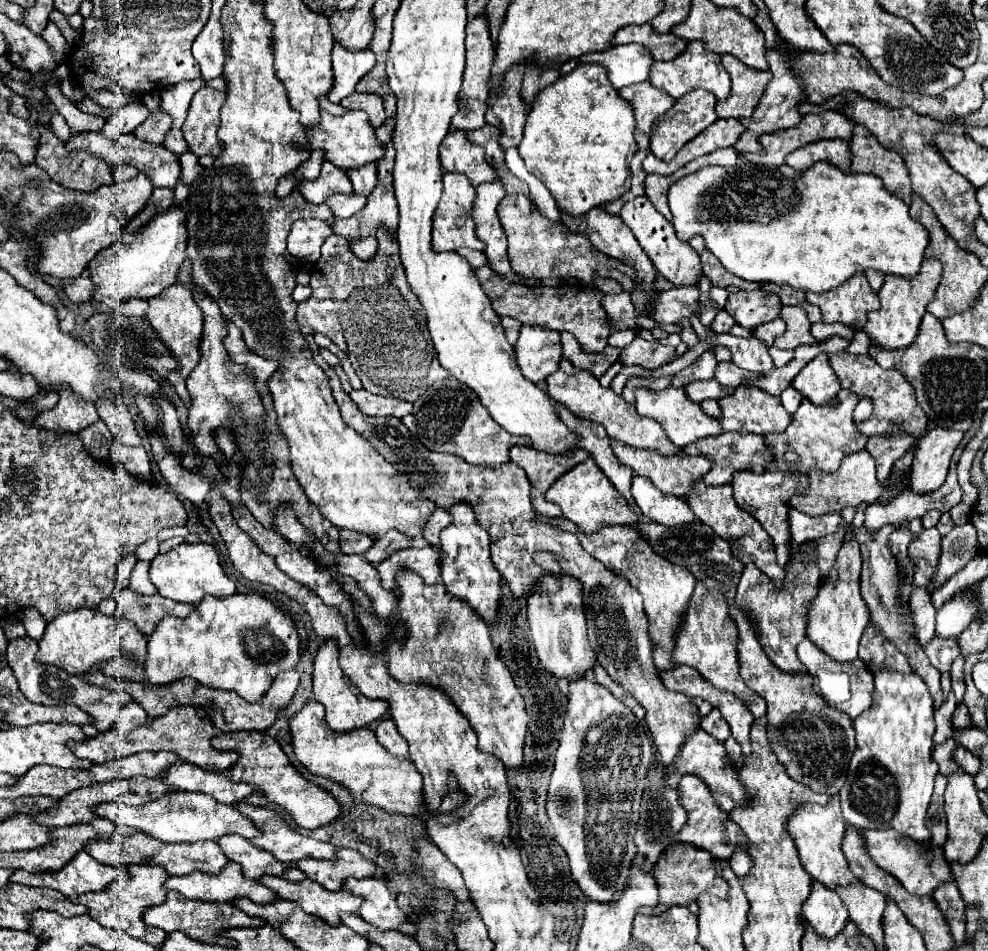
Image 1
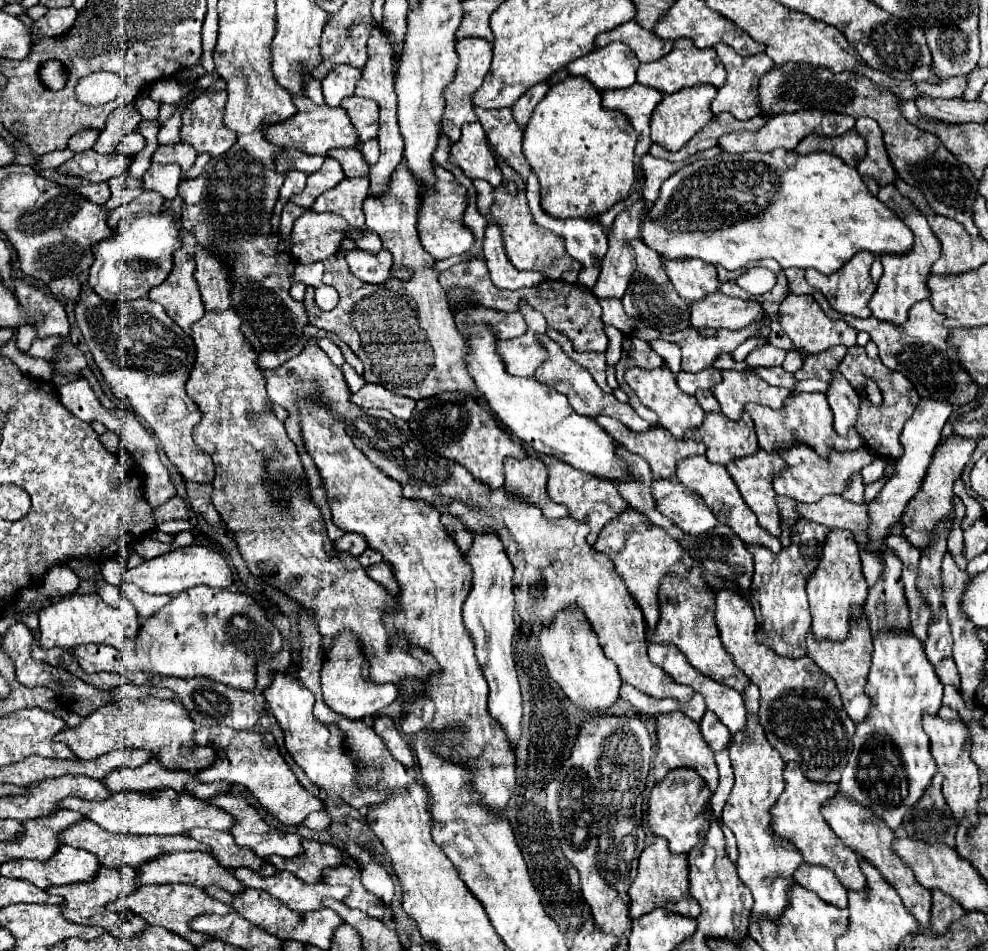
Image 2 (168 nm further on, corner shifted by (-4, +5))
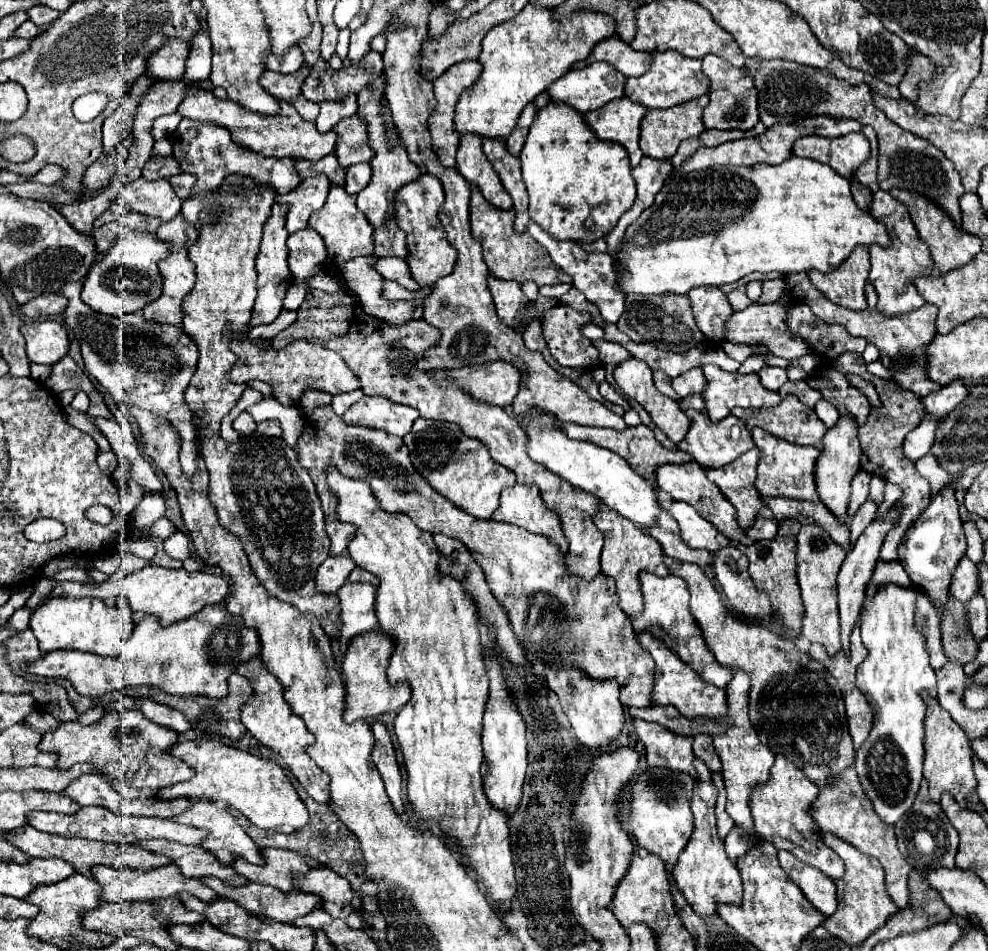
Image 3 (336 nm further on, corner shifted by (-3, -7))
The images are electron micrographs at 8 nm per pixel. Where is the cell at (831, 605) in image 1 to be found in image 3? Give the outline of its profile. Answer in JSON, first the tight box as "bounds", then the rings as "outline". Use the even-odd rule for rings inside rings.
{"bounds":[797,526,845,656],"outline":[[[803,526],[797,536],[797,578],[805,604],[803,636],[809,642],[819,642],[827,648],[827,654],[835,656],[841,648],[839,638],[839,608],[837,608],[837,574],[845,560],[845,550],[835,544],[819,526]]]}

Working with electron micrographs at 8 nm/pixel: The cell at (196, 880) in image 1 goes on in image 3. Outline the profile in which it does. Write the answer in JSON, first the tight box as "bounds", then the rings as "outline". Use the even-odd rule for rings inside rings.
{"bounds":[93,864,219,904],"outline":[[[175,864],[169,866],[157,866],[157,868],[149,868],[149,870],[141,870],[141,868],[107,868],[107,866],[99,866],[93,870],[95,880],[103,886],[103,900],[107,902],[131,902],[131,900],[155,900],[155,898],[167,898],[167,896],[177,896],[181,892],[189,892],[195,894],[197,898],[201,898],[205,904],[211,904],[215,900],[219,900],[217,892],[211,890],[209,886],[205,886],[201,880],[197,878],[189,878],[185,876]]]}

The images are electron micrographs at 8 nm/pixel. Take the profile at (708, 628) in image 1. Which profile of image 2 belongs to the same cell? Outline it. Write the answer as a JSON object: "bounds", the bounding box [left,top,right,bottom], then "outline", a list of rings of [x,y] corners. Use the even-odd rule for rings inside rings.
{"bounds":[648,566,748,694],"outline":[[[692,566],[690,574],[684,580],[666,574],[660,584],[658,604],[660,604],[660,620],[656,624],[656,632],[648,634],[648,642],[676,644],[698,672],[744,694],[744,688],[748,686],[748,676],[734,666],[732,658],[722,648],[718,628],[714,624],[714,594],[710,592],[710,588],[706,588],[700,568]]]}

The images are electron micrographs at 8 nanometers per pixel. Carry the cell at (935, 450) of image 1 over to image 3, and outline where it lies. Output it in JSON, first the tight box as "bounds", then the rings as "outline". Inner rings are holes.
{"bounds":[899,474,967,608],"outline":[[[961,474],[949,478],[949,482],[937,494],[933,494],[929,506],[909,526],[909,530],[905,532],[905,536],[899,544],[901,566],[907,570],[911,582],[915,586],[919,586],[933,600],[933,604],[937,608],[947,604],[951,574],[967,548],[965,534],[961,528],[961,518],[959,518],[959,504],[955,500],[959,480],[961,480]]]}

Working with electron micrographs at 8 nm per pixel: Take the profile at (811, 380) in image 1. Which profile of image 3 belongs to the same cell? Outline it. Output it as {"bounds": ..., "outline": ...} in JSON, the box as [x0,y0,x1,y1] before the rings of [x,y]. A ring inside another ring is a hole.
{"bounds":[815,414,861,520],"outline":[[[841,414],[837,424],[827,430],[823,436],[823,452],[817,460],[815,472],[817,472],[817,494],[839,516],[841,520],[847,520],[847,502],[851,492],[851,480],[859,472],[859,458],[861,458],[861,444],[857,438],[857,422],[851,414]]]}

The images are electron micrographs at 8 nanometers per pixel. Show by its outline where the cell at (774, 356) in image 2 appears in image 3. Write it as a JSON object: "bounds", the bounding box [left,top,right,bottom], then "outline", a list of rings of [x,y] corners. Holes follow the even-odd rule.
{"bounds":[759,368,787,390],"outline":[[[761,368],[759,370],[759,378],[761,378],[761,384],[769,390],[779,390],[785,382],[787,382],[787,374],[785,374],[785,368]]]}

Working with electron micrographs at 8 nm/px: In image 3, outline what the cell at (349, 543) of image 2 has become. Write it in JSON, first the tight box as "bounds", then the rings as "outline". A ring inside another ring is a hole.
{"bounds":[317,556,357,592],"outline":[[[335,556],[335,558],[327,558],[319,570],[317,570],[317,586],[321,592],[337,592],[345,582],[349,572],[355,568],[357,564],[349,558],[349,556]]]}

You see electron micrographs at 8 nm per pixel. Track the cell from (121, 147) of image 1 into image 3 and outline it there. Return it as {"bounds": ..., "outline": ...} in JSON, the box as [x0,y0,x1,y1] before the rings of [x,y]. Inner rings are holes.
{"bounds":[119,178,181,222],"outline":[[[137,178],[125,186],[119,200],[123,200],[123,204],[133,212],[157,216],[163,222],[173,220],[181,208],[181,200],[175,196],[169,180],[147,182],[143,178]]]}

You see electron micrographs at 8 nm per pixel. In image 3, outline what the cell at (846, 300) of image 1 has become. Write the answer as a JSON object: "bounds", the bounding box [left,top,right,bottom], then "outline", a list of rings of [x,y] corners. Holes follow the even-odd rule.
{"bounds":[809,248,869,312],"outline":[[[855,248],[855,252],[843,262],[843,268],[839,268],[839,272],[831,272],[831,276],[811,272],[809,280],[833,304],[861,312],[867,308],[865,284],[869,268],[869,248]]]}

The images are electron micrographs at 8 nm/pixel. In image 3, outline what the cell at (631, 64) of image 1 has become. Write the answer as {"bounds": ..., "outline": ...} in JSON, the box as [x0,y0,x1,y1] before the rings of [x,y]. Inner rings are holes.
{"bounds":[547,62,627,114],"outline":[[[595,62],[583,70],[571,70],[567,72],[565,76],[561,76],[555,84],[551,84],[551,88],[547,90],[551,100],[553,102],[563,102],[563,104],[569,104],[573,106],[575,110],[587,114],[595,108],[601,108],[603,104],[611,102],[611,100],[617,100],[617,98],[623,98],[625,96],[625,82],[627,78],[615,70],[611,64],[607,62]]]}

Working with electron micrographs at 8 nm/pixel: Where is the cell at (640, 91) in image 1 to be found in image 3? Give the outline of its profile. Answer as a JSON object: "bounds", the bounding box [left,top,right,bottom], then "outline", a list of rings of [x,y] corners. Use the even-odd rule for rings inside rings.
{"bounds":[585,96,647,168],"outline":[[[623,96],[595,112],[587,112],[585,120],[601,140],[613,140],[625,146],[631,158],[631,168],[635,168],[643,158],[639,148],[639,134],[645,112],[647,108],[643,104],[631,102],[627,96]]]}

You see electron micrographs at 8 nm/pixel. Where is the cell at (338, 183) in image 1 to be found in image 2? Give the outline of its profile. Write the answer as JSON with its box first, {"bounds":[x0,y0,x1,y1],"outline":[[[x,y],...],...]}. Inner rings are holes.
{"bounds":[290,158,344,208],"outline":[[[326,158],[324,164],[322,164],[322,168],[320,168],[318,172],[314,172],[314,174],[308,176],[306,188],[304,188],[300,194],[292,196],[290,202],[298,204],[298,206],[302,206],[302,208],[310,208],[310,206],[314,204],[314,200],[316,200],[322,192],[334,188],[342,178],[344,178],[344,172],[342,172],[340,164],[336,164],[336,160],[332,160],[332,158]]]}

